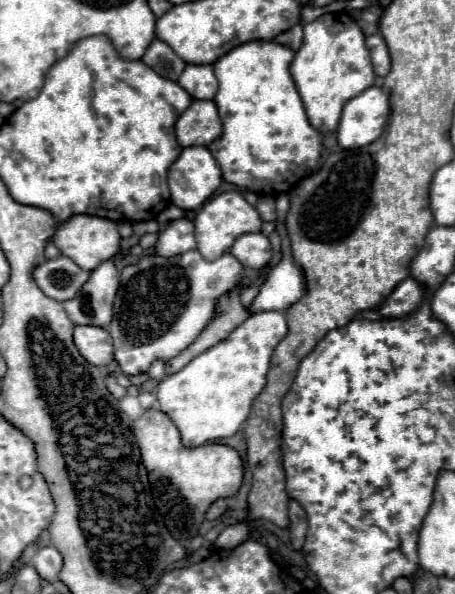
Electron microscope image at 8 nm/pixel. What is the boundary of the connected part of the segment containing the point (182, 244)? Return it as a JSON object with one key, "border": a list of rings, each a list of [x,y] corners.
{"border":[[[186,217],[170,221],[158,237],[156,253],[162,257],[174,257],[176,253],[186,253],[188,249],[196,249],[194,223]]]}

